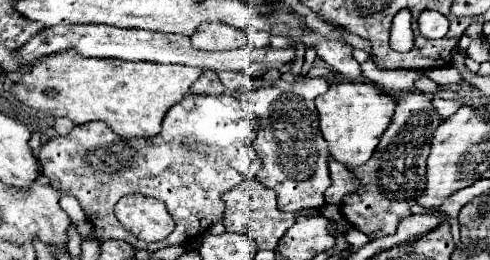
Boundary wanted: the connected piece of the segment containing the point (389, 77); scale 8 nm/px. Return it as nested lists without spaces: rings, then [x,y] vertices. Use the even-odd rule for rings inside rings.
[[[368,59],[368,61],[362,63],[362,71],[364,71],[364,75],[366,75],[370,81],[380,83],[380,85],[386,87],[388,91],[398,91],[398,93],[404,93],[404,91],[406,91],[406,93],[416,93],[418,89],[416,89],[414,83],[416,83],[420,77],[424,77],[422,71],[404,71],[404,69],[384,71],[384,69],[378,69],[372,59]]]

